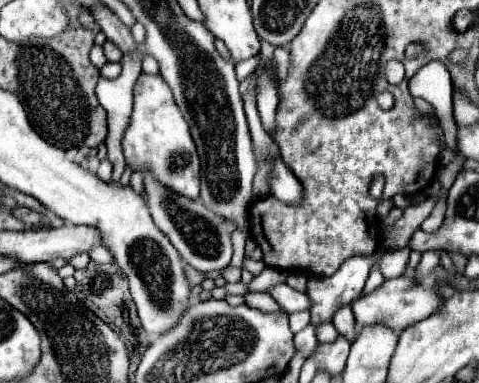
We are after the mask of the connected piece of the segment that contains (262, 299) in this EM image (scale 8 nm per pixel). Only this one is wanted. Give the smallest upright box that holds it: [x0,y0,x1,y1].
[246,292,282,314]

